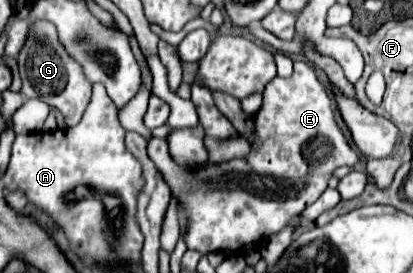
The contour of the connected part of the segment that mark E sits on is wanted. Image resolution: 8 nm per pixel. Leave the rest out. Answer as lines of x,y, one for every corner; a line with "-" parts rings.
294,62
294,74
290,78
276,76
272,84
266,86
264,104
256,114
256,134
262,140
262,148
258,152
250,152
246,160
230,160
224,164
208,162
204,168
194,172
186,172
170,158
168,144
164,140
156,138
148,142
148,156
162,172
172,194
180,200
180,210
186,220
186,244
190,250
206,254
216,250
242,252
246,244
266,240
280,232
292,216
300,214
320,198
336,168
354,166
358,162
358,154
352,150
334,120
332,100
308,62

